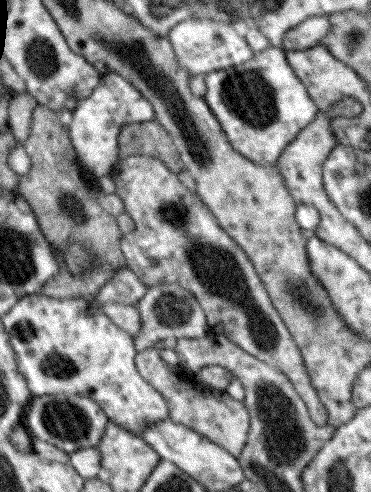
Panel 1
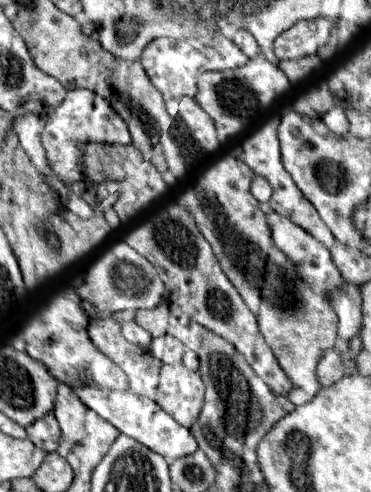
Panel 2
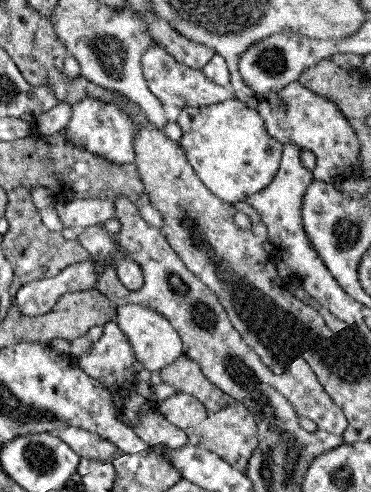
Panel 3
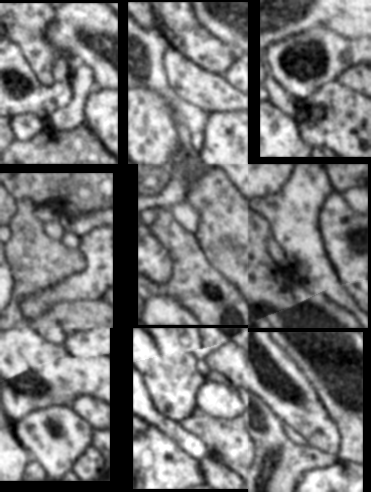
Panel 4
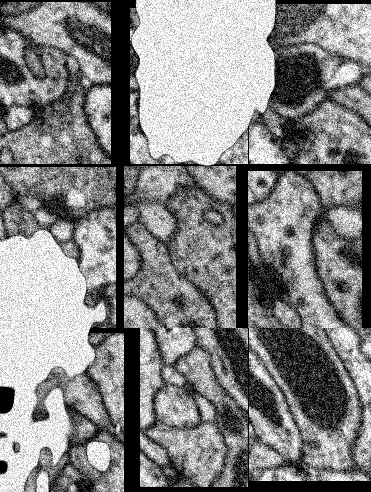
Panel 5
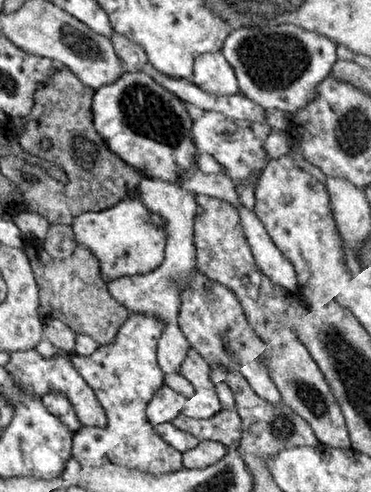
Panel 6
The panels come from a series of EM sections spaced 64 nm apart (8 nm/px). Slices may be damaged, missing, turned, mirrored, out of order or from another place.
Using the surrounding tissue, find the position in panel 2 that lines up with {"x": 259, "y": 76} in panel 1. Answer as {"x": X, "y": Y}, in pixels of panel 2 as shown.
{"x": 250, "y": 79}

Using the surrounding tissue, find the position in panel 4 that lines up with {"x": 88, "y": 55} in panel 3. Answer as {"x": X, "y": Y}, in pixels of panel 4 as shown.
{"x": 104, "y": 56}

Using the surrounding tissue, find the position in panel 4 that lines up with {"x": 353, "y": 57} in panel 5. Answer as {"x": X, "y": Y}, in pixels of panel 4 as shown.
{"x": 364, "y": 36}

